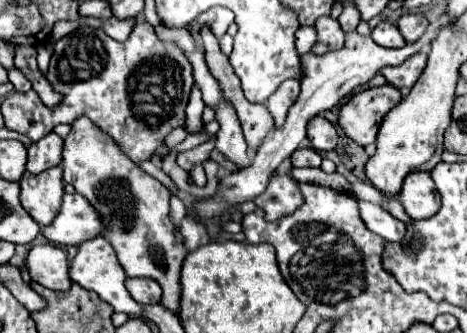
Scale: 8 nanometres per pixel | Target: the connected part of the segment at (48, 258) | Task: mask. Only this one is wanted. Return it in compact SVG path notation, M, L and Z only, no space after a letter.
M55 244L33 246L27 256L27 268L31 278L45 288L65 292L65 288L71 288L73 284L69 280L67 254Z

